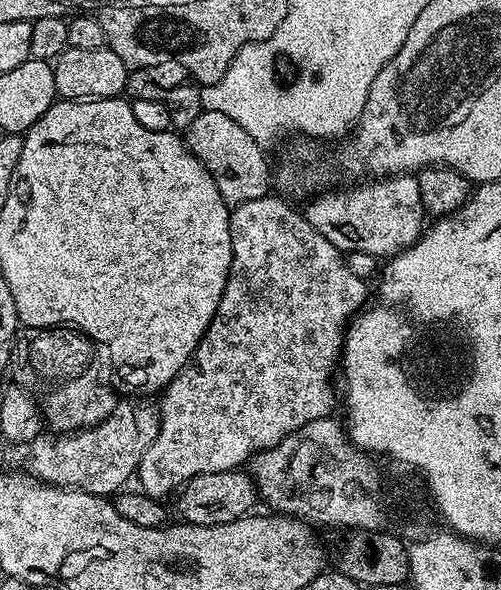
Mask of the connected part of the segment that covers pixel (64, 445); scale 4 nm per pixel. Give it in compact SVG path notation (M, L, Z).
M118 401L111 416L88 430L75 430L60 436L42 432L27 446L28 473L47 485L83 490L91 495L108 497L118 493L125 486L124 482L136 475L143 452L151 448L161 423L158 407L149 403L152 401L129 401L133 402Z

